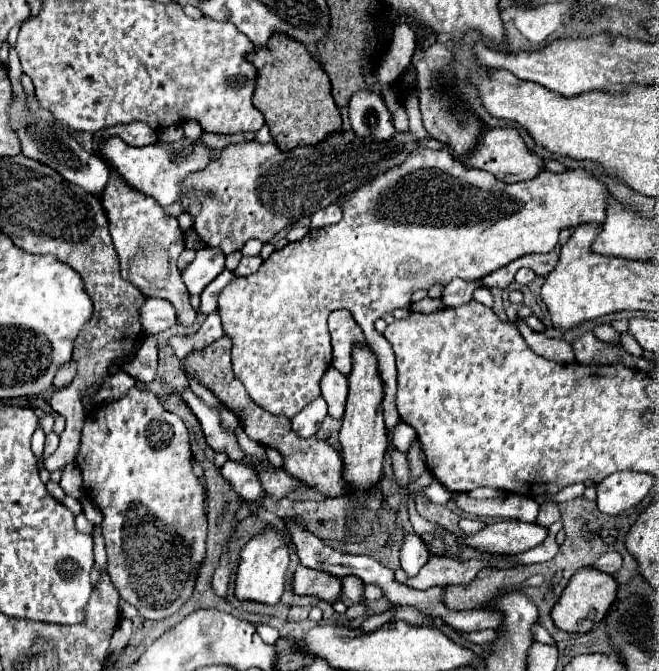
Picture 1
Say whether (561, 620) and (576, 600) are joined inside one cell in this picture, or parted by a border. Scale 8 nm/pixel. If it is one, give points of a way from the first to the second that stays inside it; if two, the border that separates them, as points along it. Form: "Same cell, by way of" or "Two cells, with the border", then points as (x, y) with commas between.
Same cell, by way of (565, 608)

